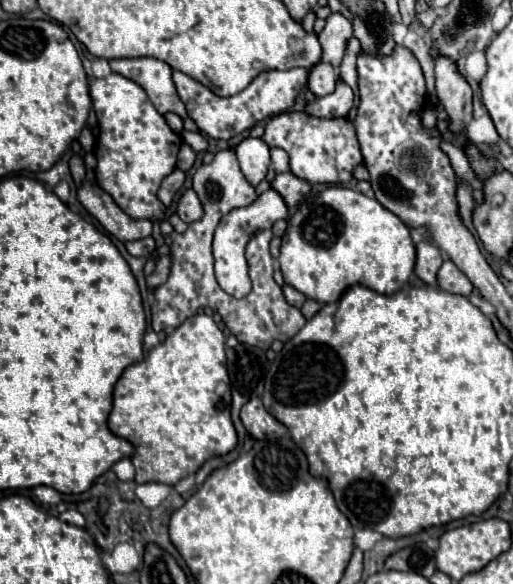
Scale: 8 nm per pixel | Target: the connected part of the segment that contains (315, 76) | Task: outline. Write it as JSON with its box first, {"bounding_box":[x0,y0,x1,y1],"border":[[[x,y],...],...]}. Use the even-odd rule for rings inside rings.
{"bounding_box":[308,62,336,96],"border":[[[318,62],[308,76],[308,88],[316,96],[332,94],[332,90],[336,88],[336,70],[326,62]]]}

